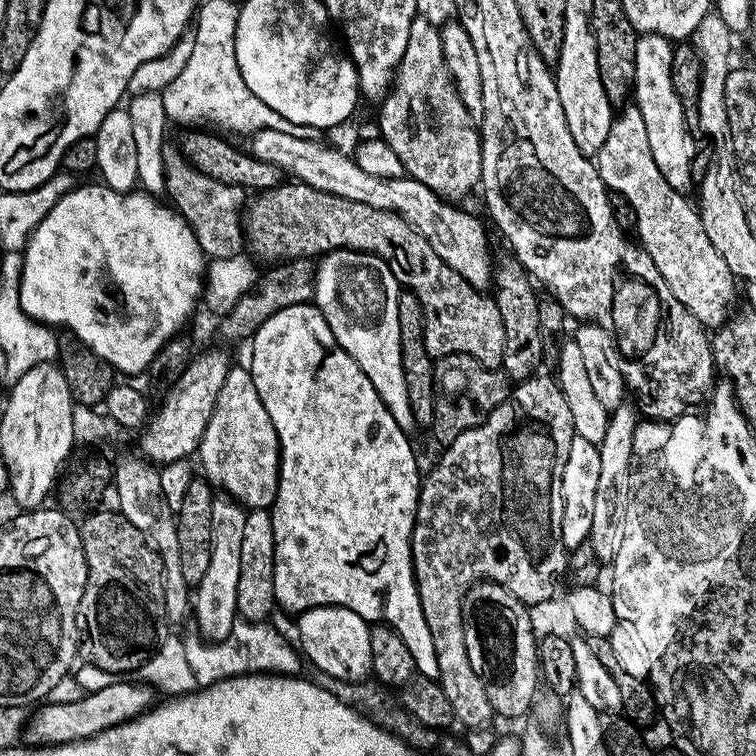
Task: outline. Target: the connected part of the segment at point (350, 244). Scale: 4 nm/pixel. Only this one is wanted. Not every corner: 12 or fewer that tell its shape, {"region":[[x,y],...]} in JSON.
{"region":[[299,182],[246,204],[275,266],[372,252],[418,298],[426,350],[500,368],[495,299],[399,212]]}

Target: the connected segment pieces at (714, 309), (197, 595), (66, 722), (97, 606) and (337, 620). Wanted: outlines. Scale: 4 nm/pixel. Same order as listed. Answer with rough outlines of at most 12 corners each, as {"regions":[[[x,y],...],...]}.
{"regions":[[[635,102],[594,163],[674,298],[719,328],[737,277],[662,178]],[[212,501],[210,567],[194,588],[195,631],[226,639],[238,619],[248,512]],[[120,678],[78,702],[41,703],[23,743],[97,736],[148,711],[147,684]],[[118,510],[79,529],[87,663],[132,674],[170,635],[164,567]],[[327,604],[299,613],[299,647],[317,673],[367,680],[370,624]]]}

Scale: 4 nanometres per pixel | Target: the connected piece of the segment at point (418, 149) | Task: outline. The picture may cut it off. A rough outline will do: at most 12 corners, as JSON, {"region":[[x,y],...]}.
{"region":[[410,26],[383,141],[441,194],[480,182],[477,121],[440,28]]}

